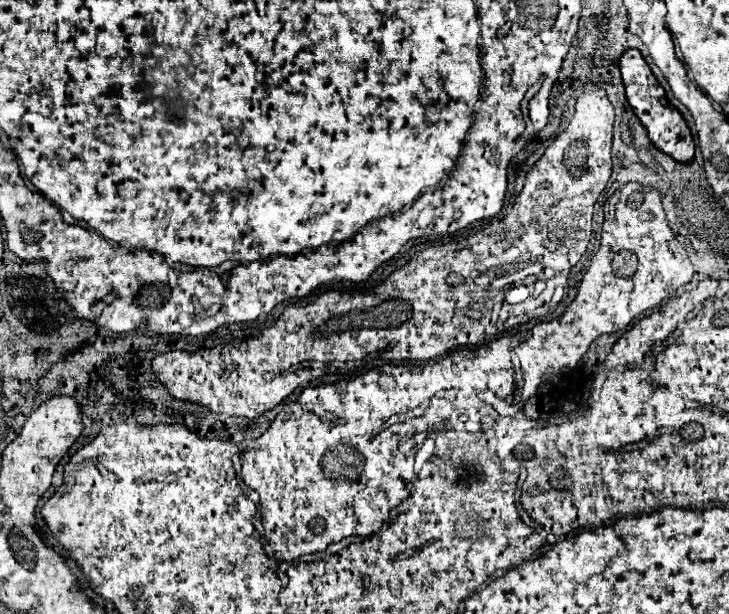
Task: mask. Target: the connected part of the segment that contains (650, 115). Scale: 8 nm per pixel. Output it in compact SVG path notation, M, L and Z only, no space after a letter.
M628 49L622 59L620 59L620 71L622 71L622 79L624 79L624 87L626 87L626 97L628 103L634 111L634 115L640 119L640 123L646 127L650 141L654 143L656 149L660 149L662 153L670 155L672 159L680 161L680 163L690 163L694 159L694 141L692 141L692 133L684 121L684 117L680 115L680 111L676 107L672 107L672 103L666 99L664 89L660 87L660 83L656 81L654 73L650 71L648 63L644 61L644 57L640 55L640 51L636 49Z

